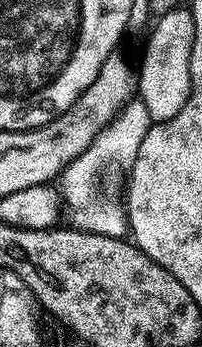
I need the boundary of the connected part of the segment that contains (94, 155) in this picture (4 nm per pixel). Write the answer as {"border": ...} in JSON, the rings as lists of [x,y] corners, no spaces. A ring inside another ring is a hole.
{"border":[[[130,100],[114,115],[106,127],[98,133],[96,140],[72,164],[62,169],[56,186],[62,189],[60,202],[66,205],[69,225],[84,234],[99,234],[108,238],[126,238],[128,215],[124,205],[124,187],[140,143],[151,128],[150,113],[140,100]]]}

